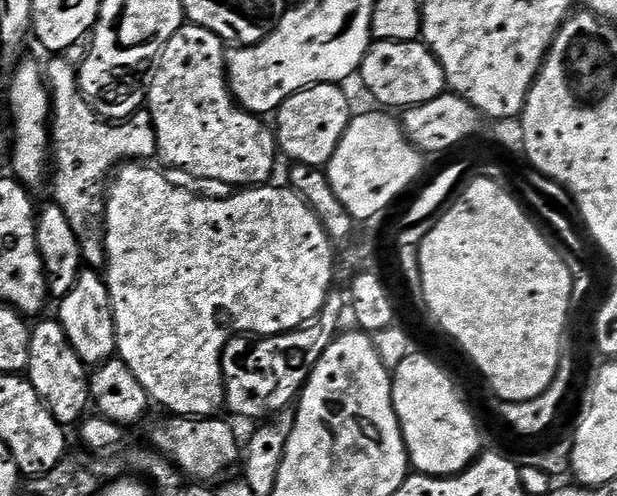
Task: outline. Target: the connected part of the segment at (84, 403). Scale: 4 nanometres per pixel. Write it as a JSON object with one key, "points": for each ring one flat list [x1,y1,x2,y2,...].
{"points":[[59,320,40,321,32,325,26,376,58,424,71,427,85,420,89,412,87,409,90,409,90,373,78,351,74,351,70,339,66,339,66,331]]}

